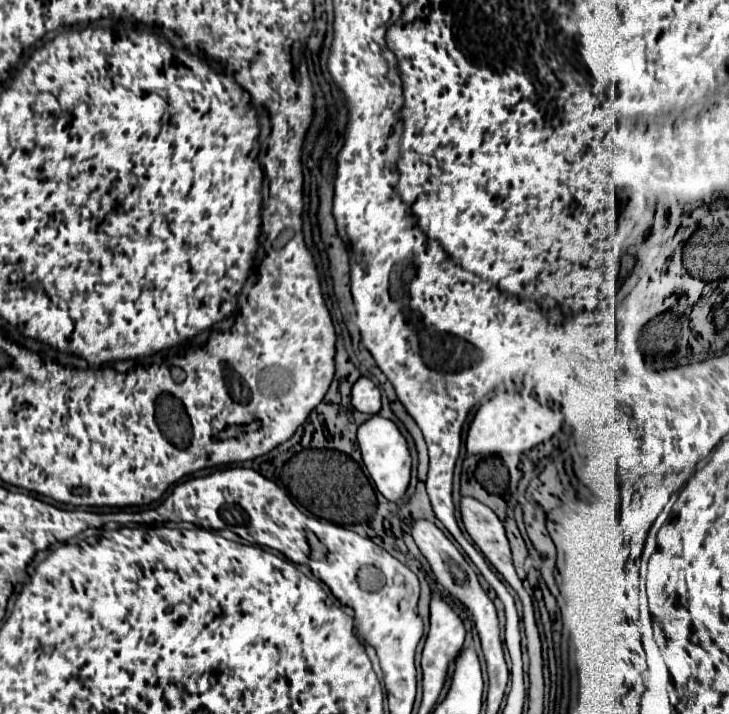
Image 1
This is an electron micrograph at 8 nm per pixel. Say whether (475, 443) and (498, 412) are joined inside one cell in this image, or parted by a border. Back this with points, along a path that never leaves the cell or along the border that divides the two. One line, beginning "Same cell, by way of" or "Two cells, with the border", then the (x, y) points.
Same cell, by way of (489, 429)

